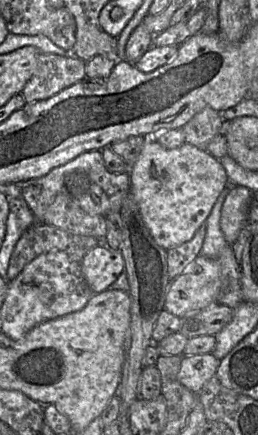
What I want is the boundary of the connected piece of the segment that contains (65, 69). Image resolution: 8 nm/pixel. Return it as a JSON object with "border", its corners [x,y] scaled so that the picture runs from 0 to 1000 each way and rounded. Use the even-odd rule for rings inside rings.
{"border":[[[159,122],[81,218],[105,237],[174,230],[333,179],[333,140],[302,131]]]}

